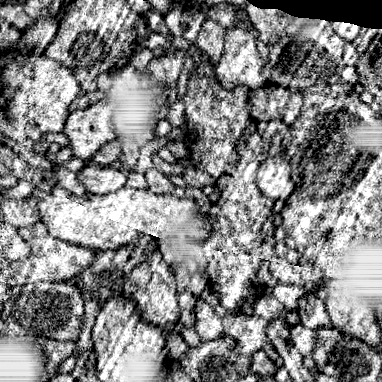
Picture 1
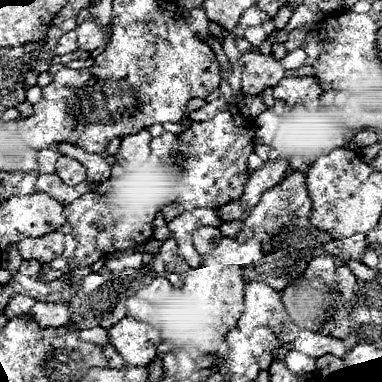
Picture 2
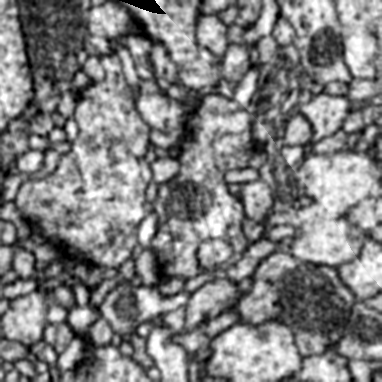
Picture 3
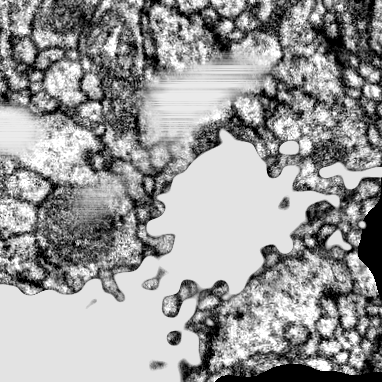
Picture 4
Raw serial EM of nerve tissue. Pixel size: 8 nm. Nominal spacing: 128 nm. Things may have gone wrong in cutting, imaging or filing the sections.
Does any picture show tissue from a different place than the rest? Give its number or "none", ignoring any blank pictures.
none

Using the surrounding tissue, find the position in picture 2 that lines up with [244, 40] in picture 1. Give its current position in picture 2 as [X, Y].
[23, 219]

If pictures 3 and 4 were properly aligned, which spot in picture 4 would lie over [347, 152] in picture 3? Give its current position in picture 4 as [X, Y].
[34, 111]

